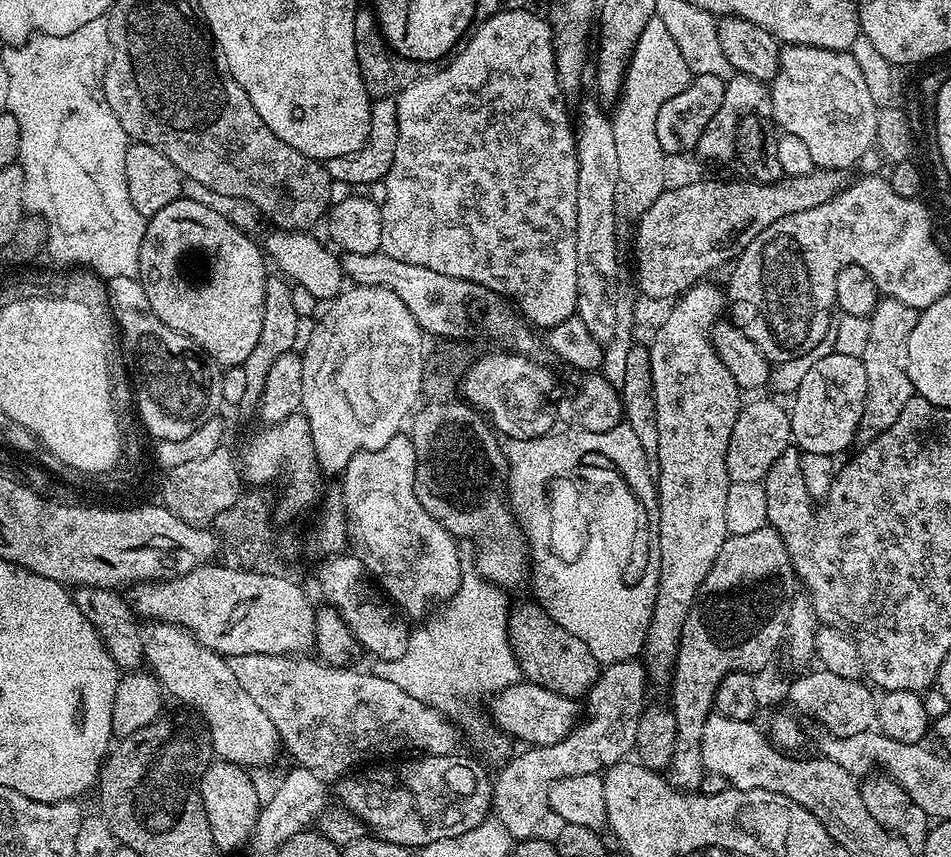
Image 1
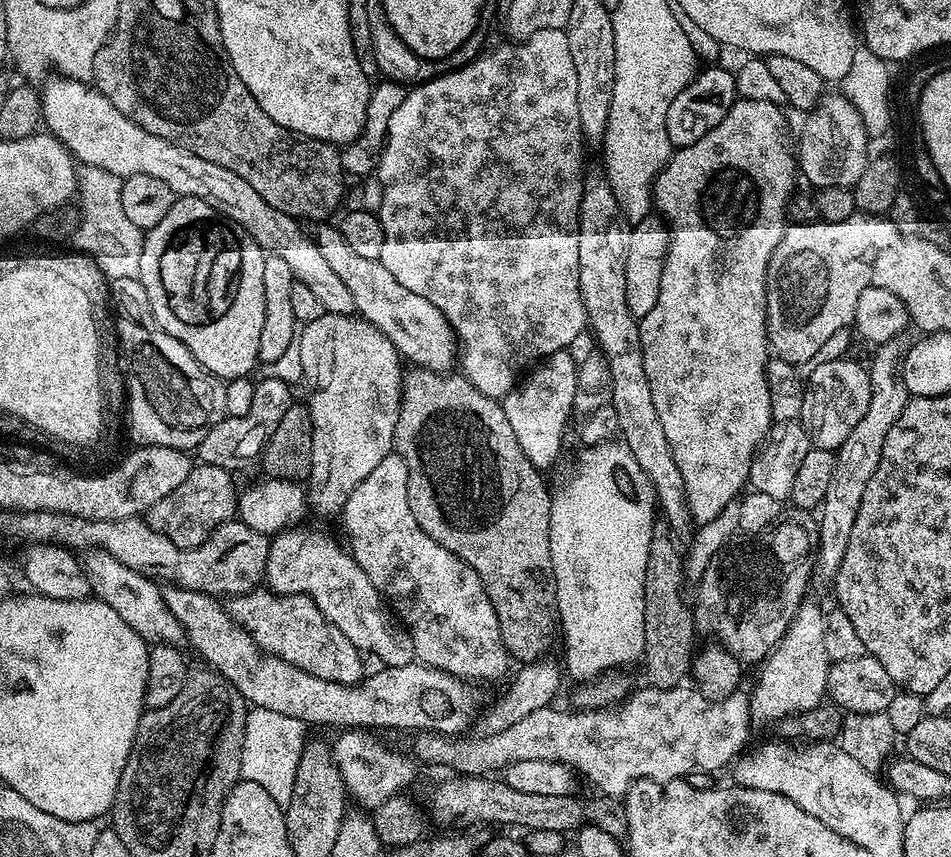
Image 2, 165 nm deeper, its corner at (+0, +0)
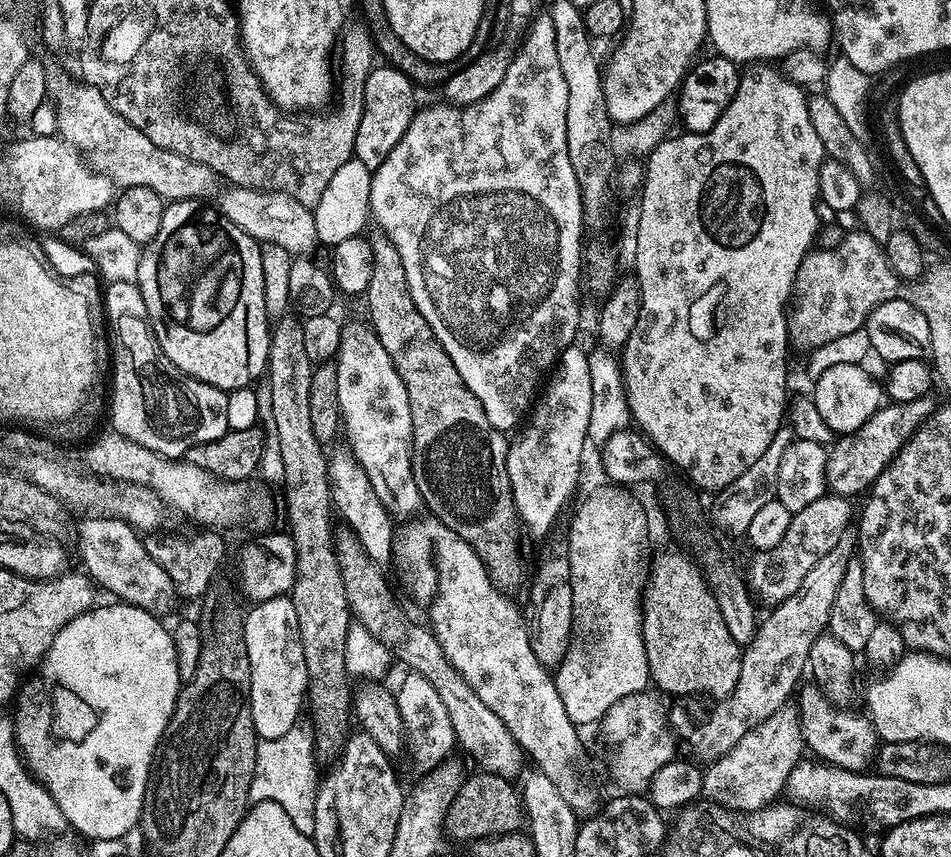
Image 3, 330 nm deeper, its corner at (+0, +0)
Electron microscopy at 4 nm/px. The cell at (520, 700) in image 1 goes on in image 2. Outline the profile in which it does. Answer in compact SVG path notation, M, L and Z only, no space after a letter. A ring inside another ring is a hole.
M168 586L163 589L166 606L184 628L187 643L204 659L203 663L212 671L225 676L242 694L252 708L262 710L278 710L278 714L286 714L290 718L298 718L305 726L312 724L337 724L340 730L368 730L364 728L416 728L430 732L442 732L446 736L459 737L467 728L471 729L481 715L480 692L475 683L461 680L459 676L451 676L437 668L413 662L406 666L385 668L380 674L365 675L360 684L339 684L322 678L314 678L314 674L306 674L306 670L298 670L298 666L290 666L277 656L269 656L260 651L250 634L241 624L233 622L225 605L215 595L206 592L195 592L189 588Z

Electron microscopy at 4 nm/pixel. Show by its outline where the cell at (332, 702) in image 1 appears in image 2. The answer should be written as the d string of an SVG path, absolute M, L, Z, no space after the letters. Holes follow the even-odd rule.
M643 686L631 693L623 702L617 703L615 706L605 707L603 710L575 710L576 712L559 712L556 706L549 706L544 709L535 710L532 714L527 714L526 718L519 719L514 726L507 727L506 730L499 731L498 734L490 734L489 736L475 735L474 740L464 740L468 738L456 738L446 736L442 732L421 731L420 736L416 740L416 752L428 764L453 764L455 771L460 774L492 774L497 770L503 770L509 764L514 762L530 762L531 760L545 760L546 762L558 762L559 764L567 764L569 768L575 770L581 777L585 776L590 783L597 789L597 793L623 798L630 790L630 786L639 780L678 780L681 778L689 778L695 772L711 772L719 773L719 768L727 769L741 755L745 749L744 742L748 738L748 724L750 725L750 700L747 695L743 696L743 691L738 690L732 696L727 696L725 700L711 700L706 698L695 687L679 686L672 689L656 689L651 686Z

